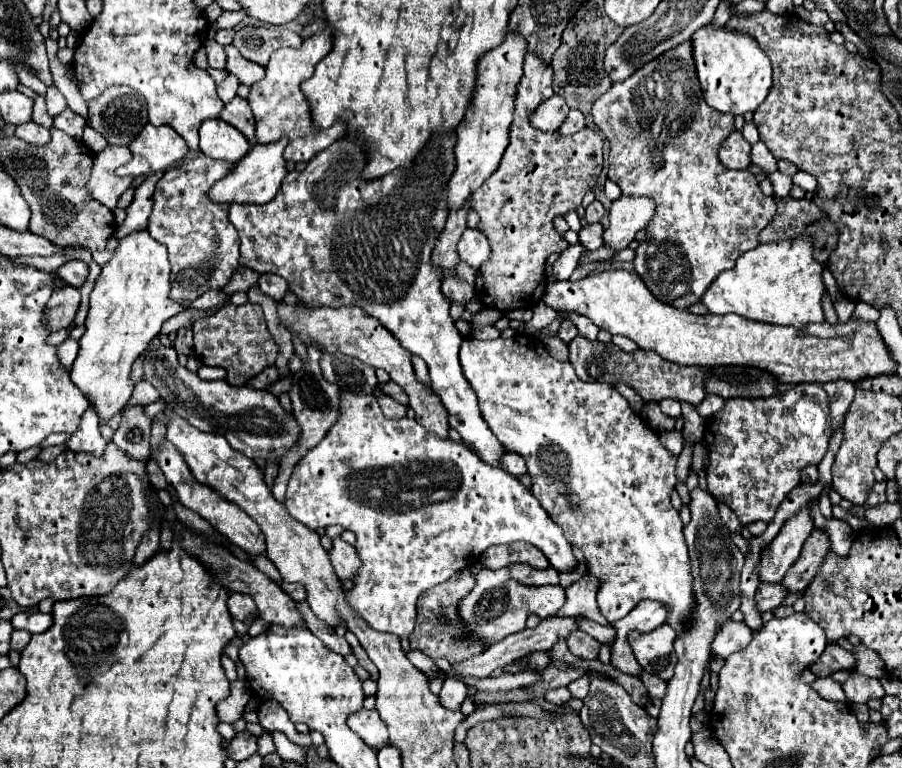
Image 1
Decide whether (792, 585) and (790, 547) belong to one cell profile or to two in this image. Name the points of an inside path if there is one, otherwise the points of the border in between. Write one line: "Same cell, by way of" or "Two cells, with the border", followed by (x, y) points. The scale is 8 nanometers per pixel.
Two cells, with the border (782, 583), (788, 570), (798, 561), (804, 542), (815, 528)

